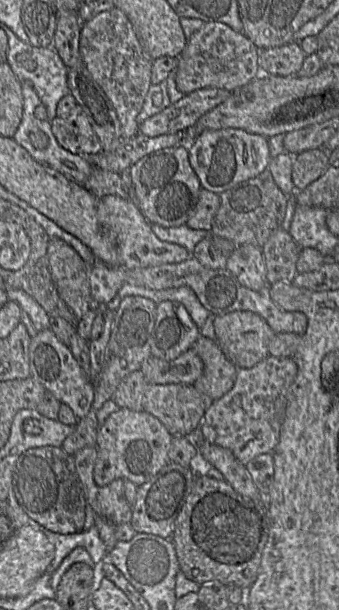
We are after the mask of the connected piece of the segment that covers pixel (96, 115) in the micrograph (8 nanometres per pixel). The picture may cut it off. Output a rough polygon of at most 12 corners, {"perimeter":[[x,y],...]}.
{"perimeter":[[82,58],[68,69],[69,93],[102,151],[120,145],[114,106]]}

